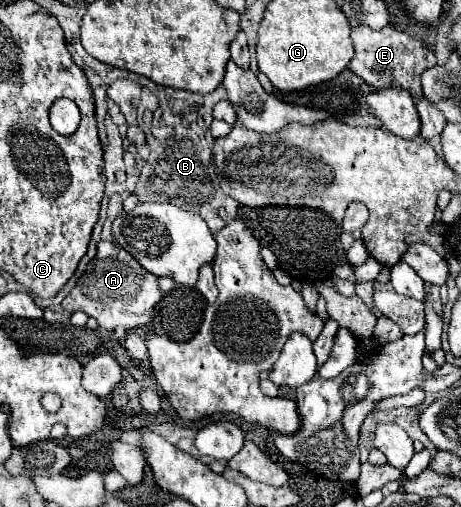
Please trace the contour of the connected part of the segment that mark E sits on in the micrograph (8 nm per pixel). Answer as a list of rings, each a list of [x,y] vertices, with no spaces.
[[[355,25],[351,29],[351,39],[355,47],[355,55],[349,63],[349,69],[359,75],[367,85],[375,89],[389,89],[389,87],[403,87],[411,93],[415,101],[423,97],[421,93],[421,73],[437,63],[435,53],[425,47],[421,41],[409,37],[407,33],[401,33],[393,29],[391,25],[375,31],[367,25]]]

